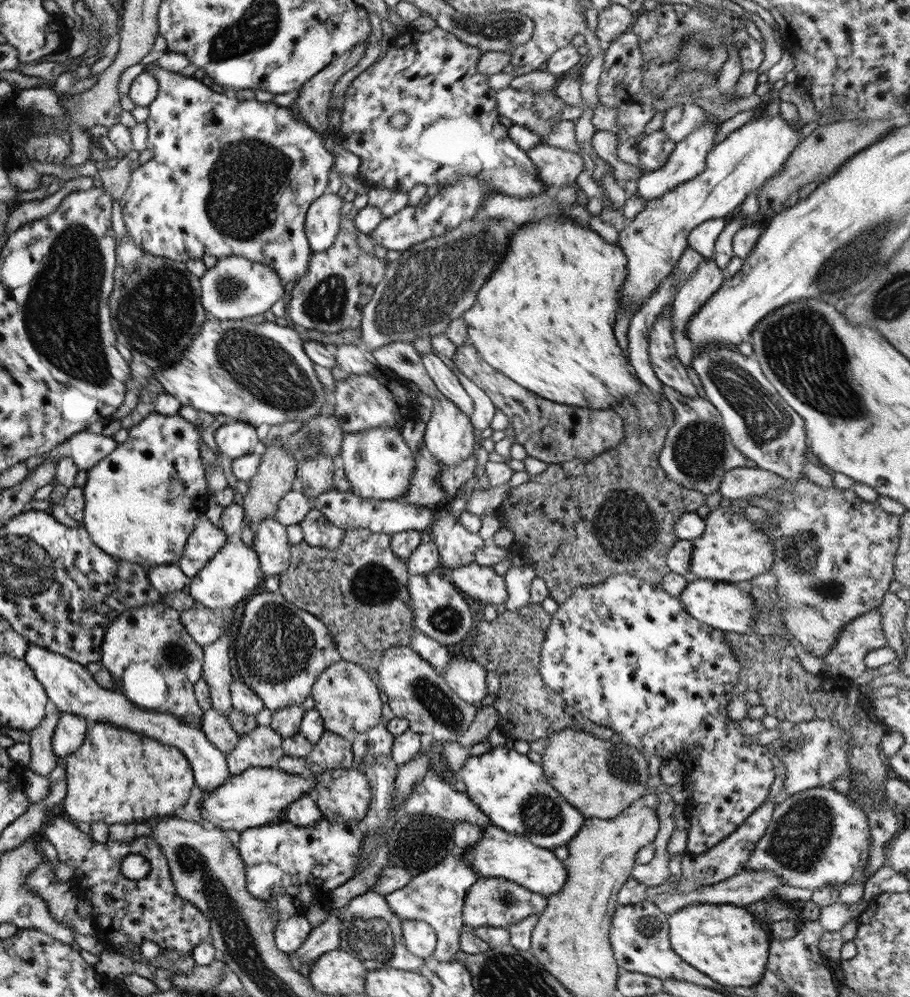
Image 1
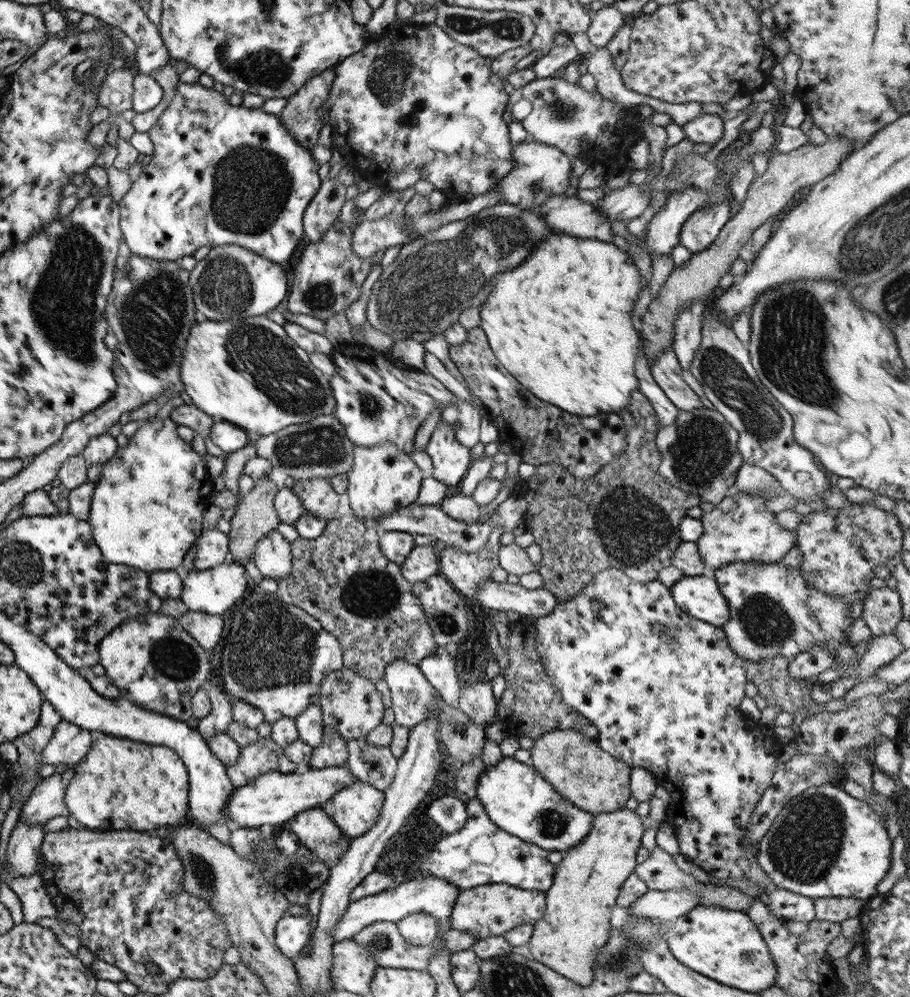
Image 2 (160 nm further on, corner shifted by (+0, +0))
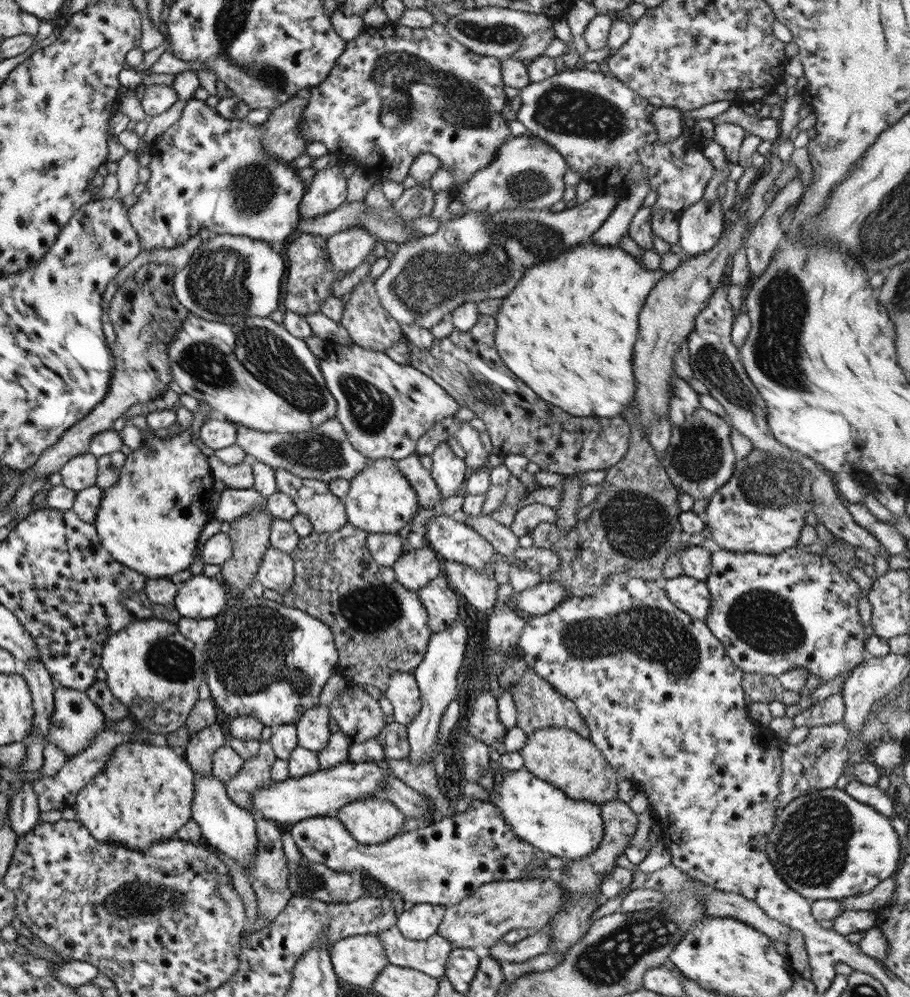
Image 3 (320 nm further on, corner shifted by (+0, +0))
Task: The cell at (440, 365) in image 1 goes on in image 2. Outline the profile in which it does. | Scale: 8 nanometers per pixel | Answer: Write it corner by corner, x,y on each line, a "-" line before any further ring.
454,396
454,402
440,412
440,420
453,426
454,437
458,442
471,449
479,440
480,414
467,400

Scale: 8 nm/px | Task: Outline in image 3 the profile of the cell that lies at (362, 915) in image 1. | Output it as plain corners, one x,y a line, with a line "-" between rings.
391,926
391,928
381,933
377,933
375,936
379,938
379,942
381,942
381,946
383,946
388,964
401,966
401,968
411,968
418,972
423,972
423,974
427,974
427,976
431,976
431,978
436,978
437,980
444,977
444,967
449,952
453,950
453,947
449,945
449,942
445,940
445,938
435,934
427,940
419,942
408,940
398,932
395,926

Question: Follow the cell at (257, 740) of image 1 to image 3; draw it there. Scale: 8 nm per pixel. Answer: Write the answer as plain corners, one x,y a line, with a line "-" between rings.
260,741
257,754
243,761
243,766
225,785
226,795
239,808
249,811
252,807
249,795
261,786
270,783
269,770
276,759
272,746
268,741

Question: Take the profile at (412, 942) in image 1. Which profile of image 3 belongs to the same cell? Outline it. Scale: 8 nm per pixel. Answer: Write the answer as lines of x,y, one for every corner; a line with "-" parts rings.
425,903
408,905
394,926
408,940
427,940
436,934
444,915
444,907

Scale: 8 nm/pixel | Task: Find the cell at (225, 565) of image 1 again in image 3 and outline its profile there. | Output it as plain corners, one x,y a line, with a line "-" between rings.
202,573
192,575
177,588
172,603
181,617
199,619
214,618
227,602
229,589
223,580
206,577

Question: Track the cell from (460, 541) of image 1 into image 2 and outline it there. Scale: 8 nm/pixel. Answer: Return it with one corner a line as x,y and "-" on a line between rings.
495,526
483,548
471,554
444,546
438,553
438,574
461,596
475,598
477,587
487,581
493,568
498,566
498,538
503,532
502,526

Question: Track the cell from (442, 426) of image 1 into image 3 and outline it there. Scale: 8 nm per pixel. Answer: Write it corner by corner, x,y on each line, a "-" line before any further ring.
440,442
430,455
433,465
430,476
443,499
462,494
462,487
467,478
463,460
453,455
447,443

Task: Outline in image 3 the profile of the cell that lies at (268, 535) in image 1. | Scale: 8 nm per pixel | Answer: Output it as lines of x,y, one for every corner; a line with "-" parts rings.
268,546
257,569
255,580
261,583
263,589
275,591
282,596
291,586
293,577
290,555

